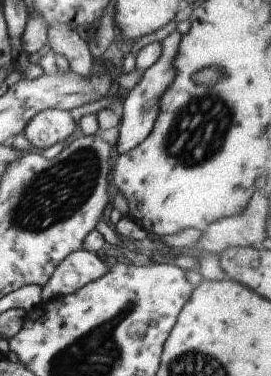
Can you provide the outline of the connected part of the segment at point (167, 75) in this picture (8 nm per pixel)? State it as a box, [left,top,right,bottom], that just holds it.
[117,30,181,155]

